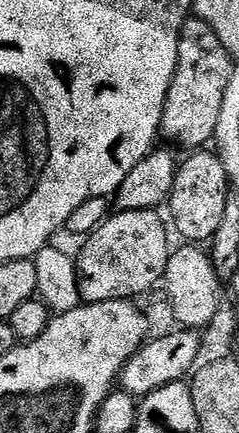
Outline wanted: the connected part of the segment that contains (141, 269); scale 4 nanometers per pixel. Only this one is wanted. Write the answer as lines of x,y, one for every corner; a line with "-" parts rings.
123,209
107,216
105,221
85,238
86,246
83,247
82,254
77,254
76,257
78,295
83,302
104,303
105,301
138,299
141,293
148,292
157,281
159,284
163,280
166,264
172,252
172,244
170,245
171,234
168,232
167,222
165,220
162,222
158,216
159,214
152,209
140,211

